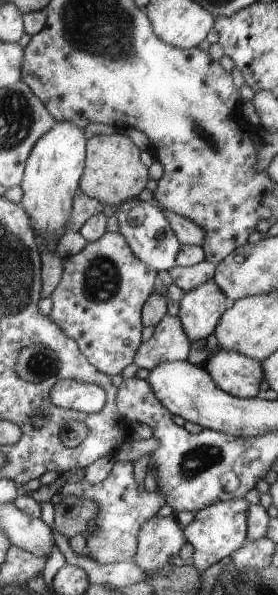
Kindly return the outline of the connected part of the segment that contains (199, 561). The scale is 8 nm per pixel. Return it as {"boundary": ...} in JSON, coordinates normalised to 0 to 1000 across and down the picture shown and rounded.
{"boundary":[[[881,837],[791,842],[705,862],[687,882],[665,887],[669,904],[701,918],[701,929],[680,941],[709,956],[737,960],[766,946],[809,939],[885,914],[892,899],[899,845]]]}

